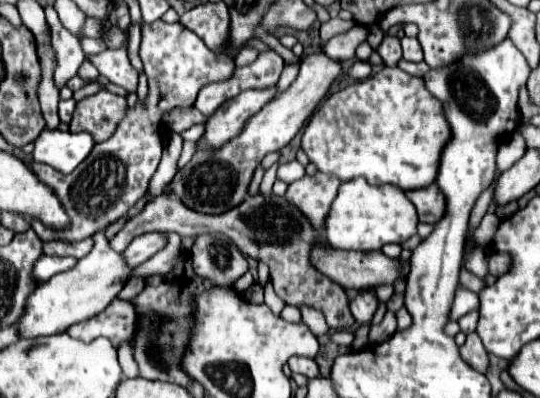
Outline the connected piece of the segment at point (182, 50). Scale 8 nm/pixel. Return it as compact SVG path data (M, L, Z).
M154 21L152 25L144 25L140 59L148 77L148 95L144 101L138 101L136 107L126 111L110 139L96 143L90 155L70 175L52 171L52 167L44 163L32 163L32 171L40 177L40 181L54 189L72 219L72 227L62 233L48 231L40 221L34 221L32 229L42 241L80 241L120 219L146 193L148 181L160 163L166 133L164 113L176 107L192 107L200 87L214 81L224 81L234 71L232 57L212 53L204 41L182 23Z

